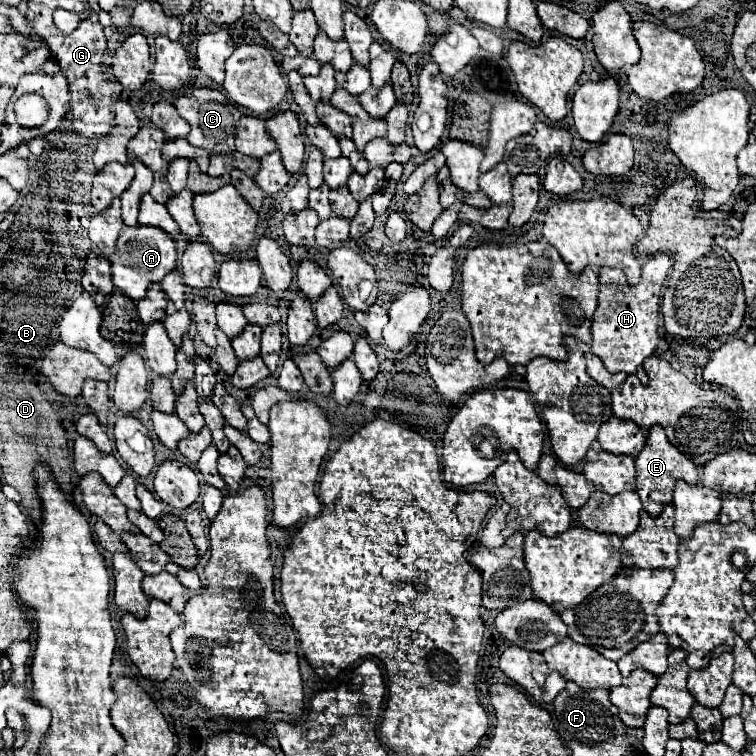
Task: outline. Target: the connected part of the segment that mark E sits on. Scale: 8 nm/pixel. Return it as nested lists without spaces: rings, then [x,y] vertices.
[[[656,424],[648,432],[644,450],[636,456],[636,492],[642,500],[644,510],[650,516],[658,516],[662,512],[662,506],[672,502],[672,490],[678,480],[684,480],[688,484],[696,484],[698,482],[698,468],[690,458],[686,458],[682,452],[678,452],[668,442],[662,426]]]

